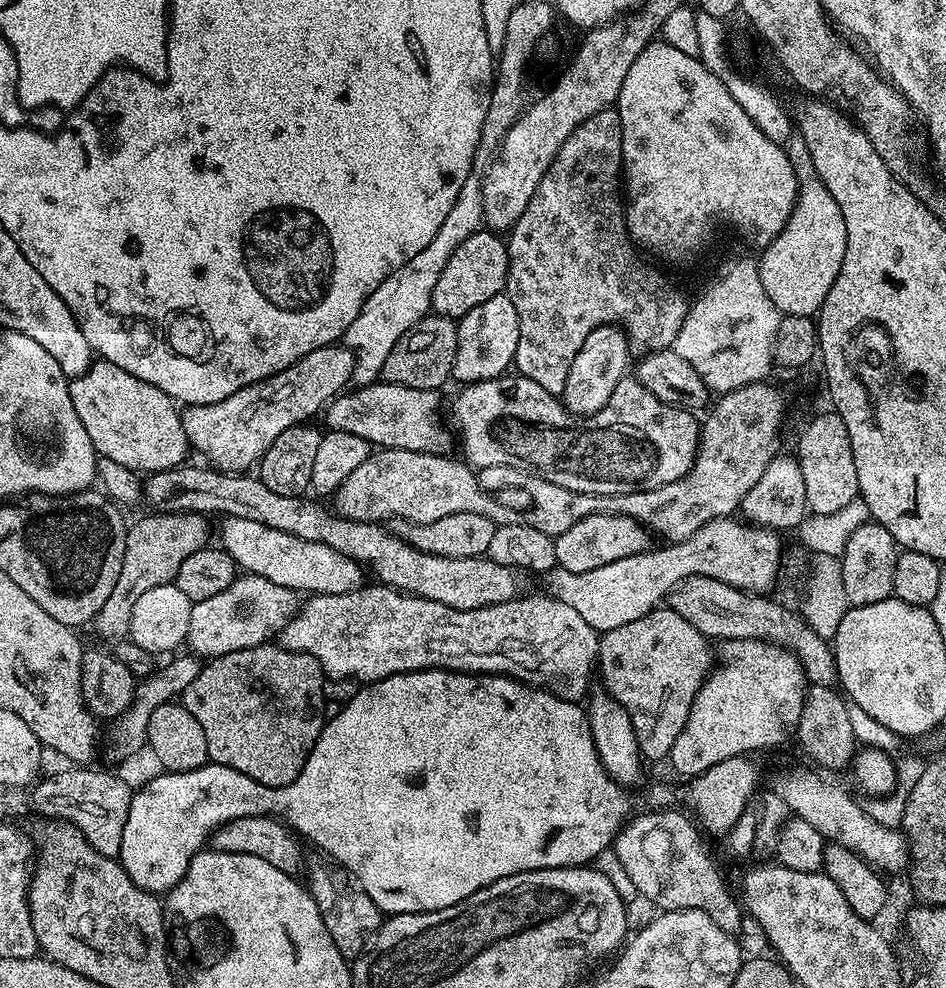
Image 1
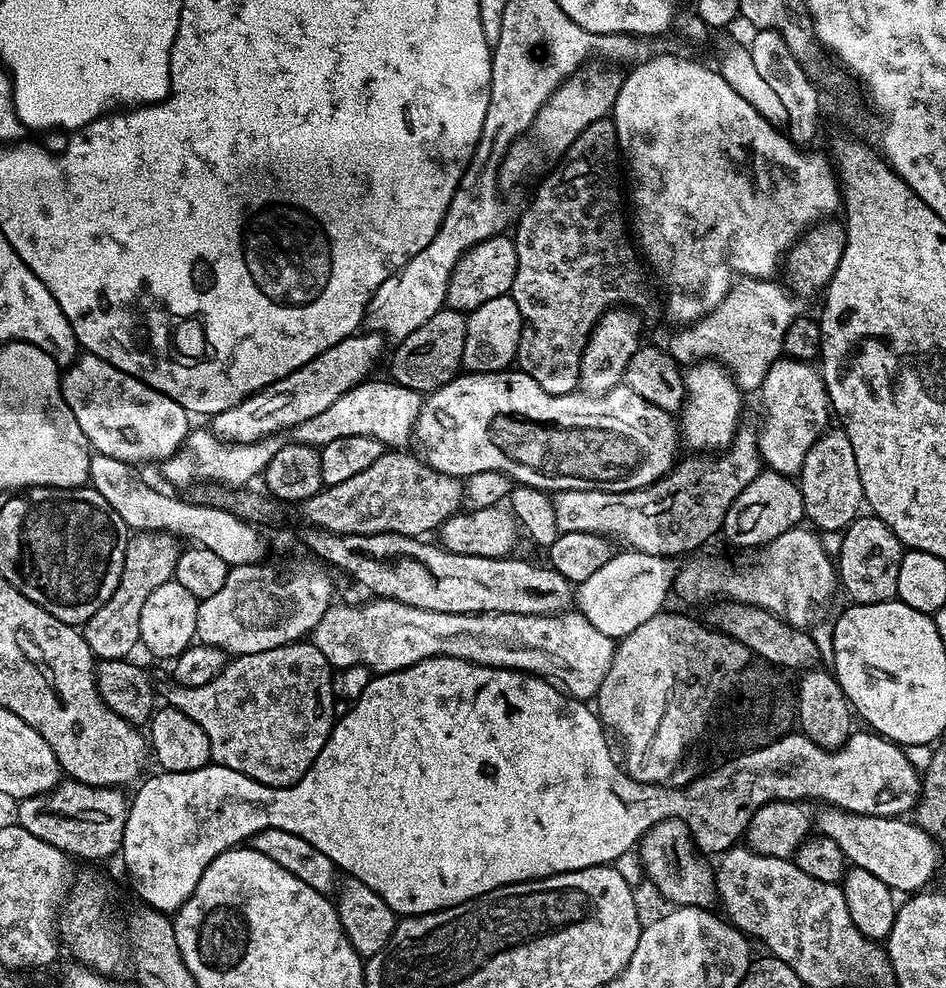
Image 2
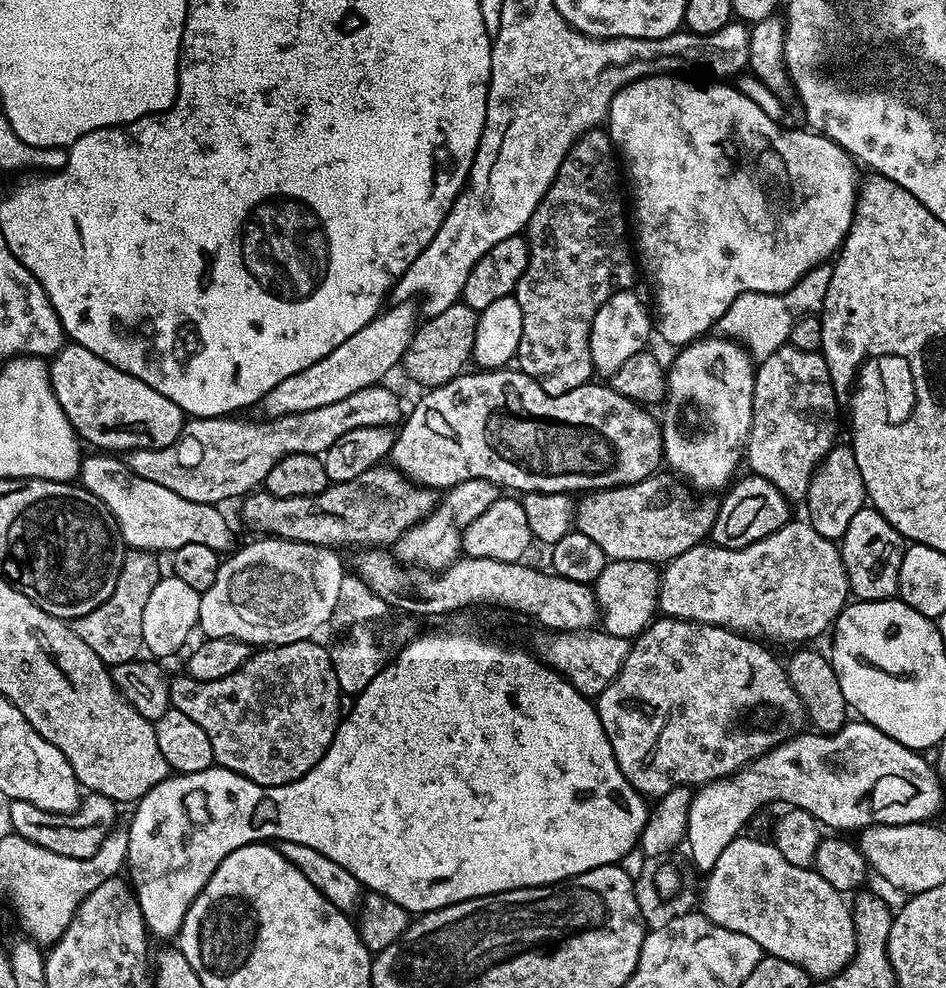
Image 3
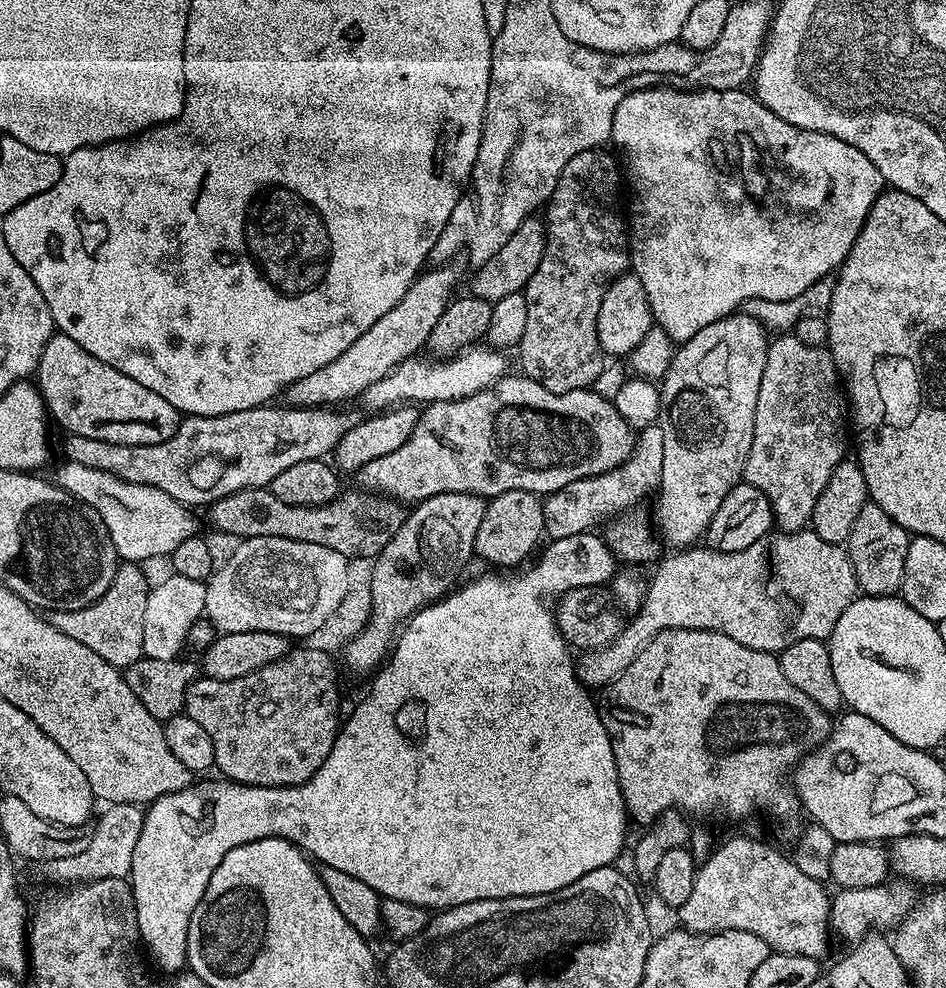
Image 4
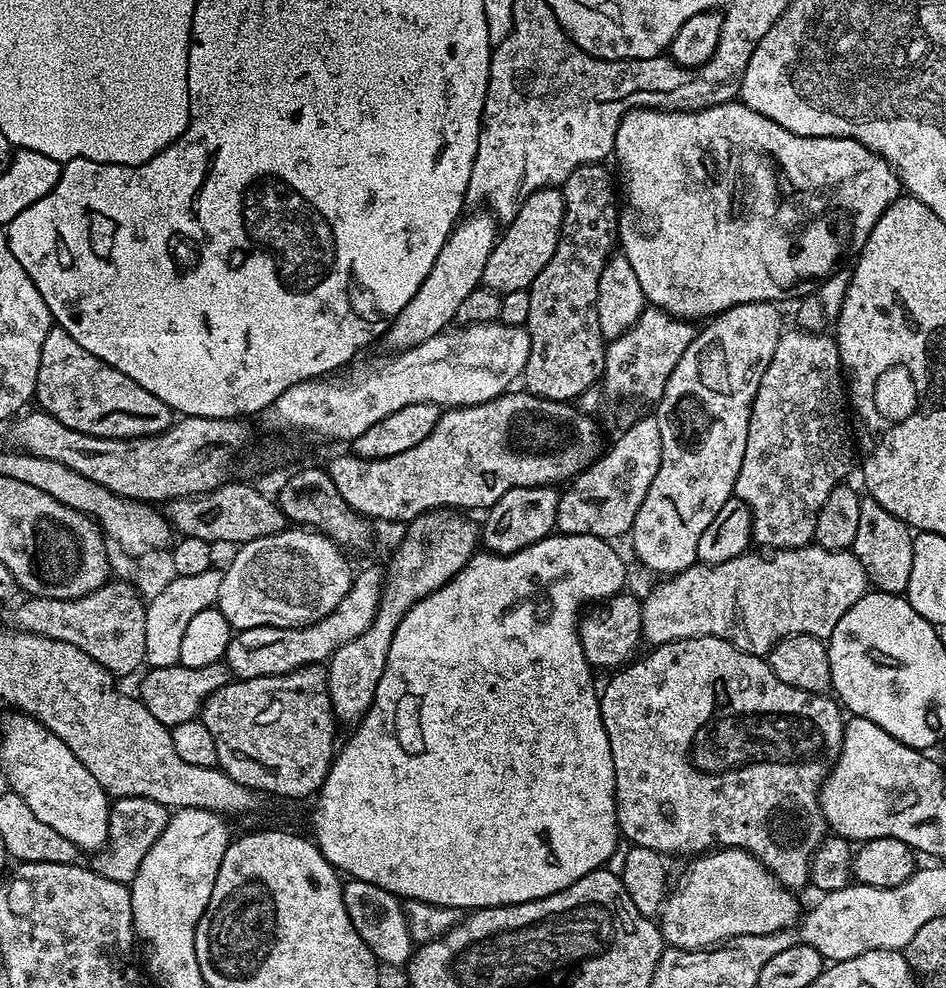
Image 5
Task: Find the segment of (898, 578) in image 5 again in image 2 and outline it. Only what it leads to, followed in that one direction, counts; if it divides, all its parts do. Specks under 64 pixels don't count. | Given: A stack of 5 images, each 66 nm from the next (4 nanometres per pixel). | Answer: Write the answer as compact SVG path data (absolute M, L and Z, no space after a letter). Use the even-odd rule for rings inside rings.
M871 514L857 515L844 529L838 553L838 584L854 604L877 604L896 599L898 566L905 554L899 538L879 518Z

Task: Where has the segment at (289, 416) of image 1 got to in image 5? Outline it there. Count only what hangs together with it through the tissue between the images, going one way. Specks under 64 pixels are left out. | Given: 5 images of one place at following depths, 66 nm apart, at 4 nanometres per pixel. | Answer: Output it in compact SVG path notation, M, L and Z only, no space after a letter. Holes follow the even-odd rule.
M487 211L473 212L476 213L473 216L465 215L453 228L426 282L418 286L418 294L414 294L414 298L410 298L410 302L402 306L402 310L388 325L388 331L384 333L382 340L392 347L393 353L405 352L408 348L426 342L426 338L434 338L438 333L445 331L455 321L458 306L466 302L466 297L475 288L481 287L486 270L486 258L490 258L492 247L498 239L498 224Z

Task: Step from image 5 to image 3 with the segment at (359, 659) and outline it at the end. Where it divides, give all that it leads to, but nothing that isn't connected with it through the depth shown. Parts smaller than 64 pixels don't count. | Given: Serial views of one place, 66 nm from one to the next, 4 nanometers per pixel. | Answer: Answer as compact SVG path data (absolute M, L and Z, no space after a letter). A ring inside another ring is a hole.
M467 479L447 489L439 497L435 508L413 528L406 530L396 540L394 552L405 565L441 572L462 556L462 534L474 518L479 518L498 498L498 485L486 479Z

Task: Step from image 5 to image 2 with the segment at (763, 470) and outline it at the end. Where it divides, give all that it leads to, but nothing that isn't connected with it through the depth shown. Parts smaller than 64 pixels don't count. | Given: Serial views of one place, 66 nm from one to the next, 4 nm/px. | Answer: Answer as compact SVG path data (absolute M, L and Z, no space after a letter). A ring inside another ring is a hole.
M779 358L766 371L758 397L764 411L756 433L761 461L778 474L799 477L802 462L806 462L806 454L810 454L810 446L814 446L830 427L828 391L819 367L807 360Z

